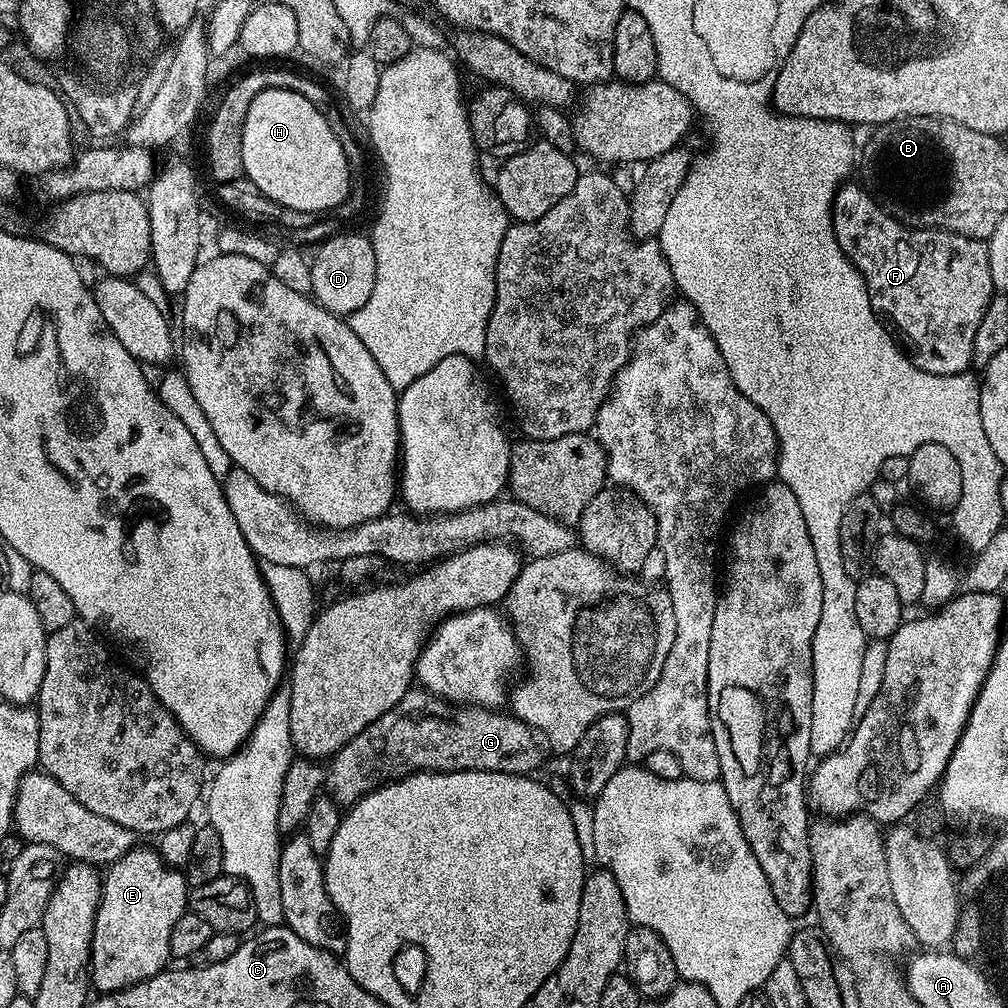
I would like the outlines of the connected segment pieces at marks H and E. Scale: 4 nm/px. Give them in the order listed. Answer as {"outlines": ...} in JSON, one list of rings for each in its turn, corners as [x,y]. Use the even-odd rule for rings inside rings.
{"outlines":[[[[262,90],[250,102],[246,122],[242,126],[242,166],[244,176],[254,186],[258,186],[258,190],[262,190],[266,198],[295,212],[331,213],[348,198],[350,167],[346,154],[320,109],[294,90]]],[[[131,848],[122,859],[107,865],[92,935],[90,984],[97,993],[129,988],[169,967],[170,930],[188,908],[189,891],[185,873],[169,867],[153,849]]]]}

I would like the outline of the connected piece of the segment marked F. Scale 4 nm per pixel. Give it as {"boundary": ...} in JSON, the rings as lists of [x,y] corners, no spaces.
{"boundary":[[[845,183],[836,192],[832,203],[832,225],[838,246],[842,246],[846,258],[850,258],[866,282],[872,307],[891,325],[902,341],[908,359],[923,372],[953,376],[969,371],[973,367],[974,334],[994,295],[985,241],[971,240],[969,236],[959,236],[947,230],[910,228],[893,218],[867,187],[852,183]]]}

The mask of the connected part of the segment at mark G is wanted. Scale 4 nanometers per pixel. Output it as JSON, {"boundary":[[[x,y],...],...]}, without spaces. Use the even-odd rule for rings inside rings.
{"boundary":[[[419,686],[409,688],[394,710],[386,710],[378,722],[370,722],[362,734],[358,734],[342,751],[331,757],[326,768],[327,795],[336,805],[351,806],[375,788],[391,784],[403,776],[412,776],[415,772],[512,772],[516,776],[526,776],[535,773],[535,768],[542,767],[544,759],[550,756],[544,733],[538,728],[531,728],[517,716],[500,710],[464,706],[457,711],[460,713],[456,720],[451,720],[444,716],[448,711],[449,705],[434,693]]]}

